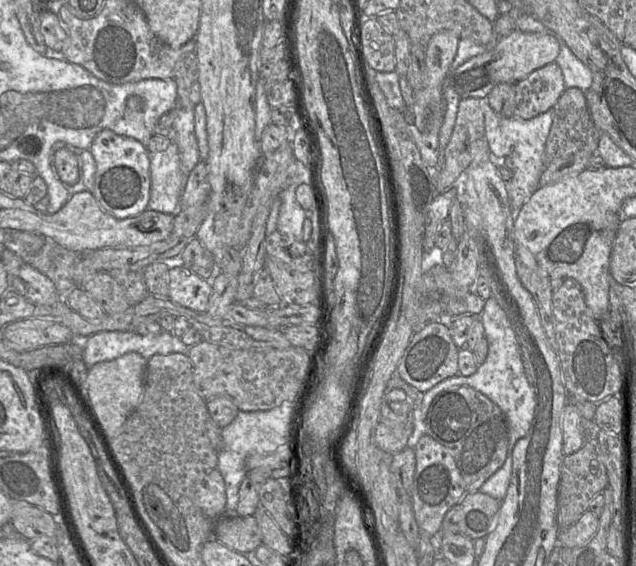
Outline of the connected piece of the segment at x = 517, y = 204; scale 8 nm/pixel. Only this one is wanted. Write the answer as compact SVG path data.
M487 99L481 100L481 109L484 114L485 137L489 150L494 157L509 157L512 160L513 175L506 182L506 189L511 206L513 219L515 219L532 194L538 189L539 180L546 167L545 146L550 128L553 122L553 108L539 114L531 119L521 119L515 117L503 117L497 114Z

